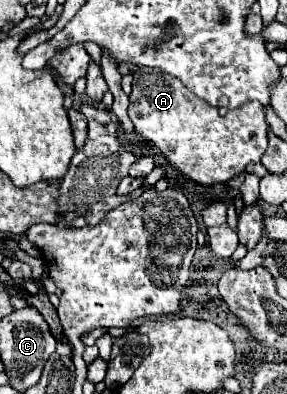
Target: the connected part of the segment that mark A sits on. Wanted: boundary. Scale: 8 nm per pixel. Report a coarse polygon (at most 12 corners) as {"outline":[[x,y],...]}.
{"outline":[[160,68],[128,116],[186,178],[224,184],[268,146],[264,106],[218,116]]}

